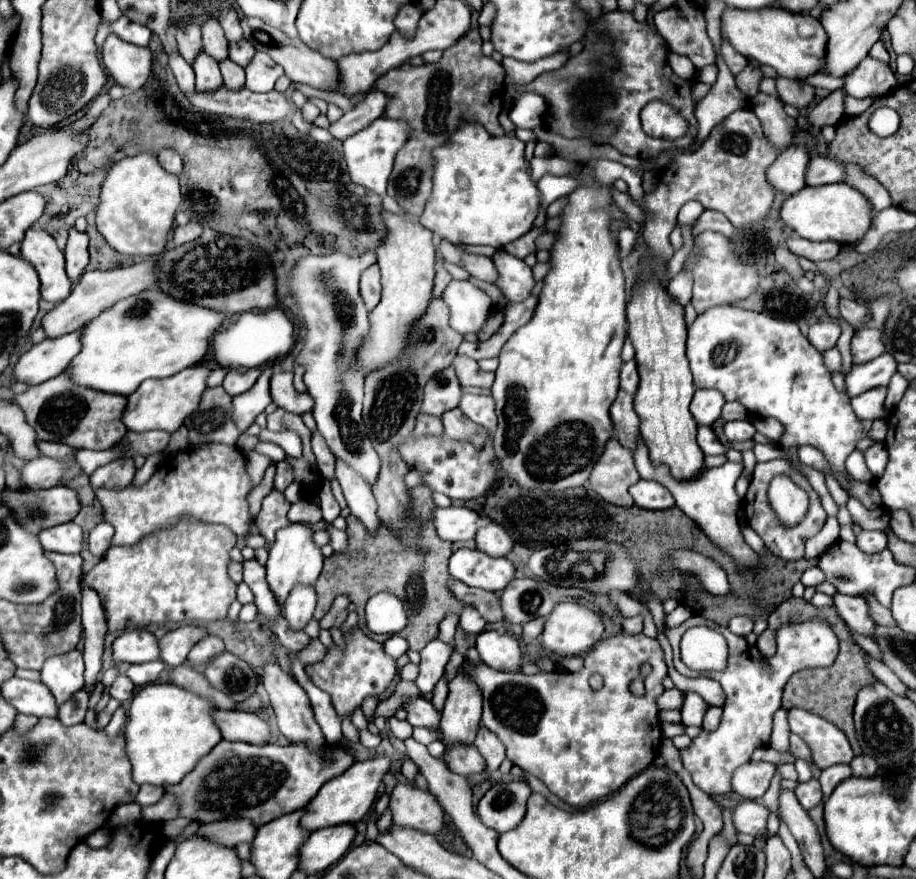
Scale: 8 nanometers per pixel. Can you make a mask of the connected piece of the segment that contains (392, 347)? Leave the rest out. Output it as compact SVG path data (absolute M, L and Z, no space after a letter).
M382 212L386 220L386 240L376 248L378 266L382 272L381 300L370 313L370 337L366 341L364 368L374 370L386 362L390 362L398 352L406 346L406 332L410 324L414 324L416 316L424 312L426 304L432 298L432 280L434 280L434 264L436 264L436 248L432 244L432 232L422 228L418 220L408 214L396 216L390 212Z

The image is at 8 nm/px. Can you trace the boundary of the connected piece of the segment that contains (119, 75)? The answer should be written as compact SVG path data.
M110 34L102 46L102 62L118 86L126 88L128 92L136 92L150 76L152 54L148 48L128 44Z

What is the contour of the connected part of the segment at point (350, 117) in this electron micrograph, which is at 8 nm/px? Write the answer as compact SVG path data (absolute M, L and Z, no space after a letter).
M370 90L362 102L358 102L352 110L348 110L338 122L330 126L330 134L338 140L346 140L346 136L352 136L354 132L360 132L366 128L374 118L380 118L388 104L388 94L380 90Z

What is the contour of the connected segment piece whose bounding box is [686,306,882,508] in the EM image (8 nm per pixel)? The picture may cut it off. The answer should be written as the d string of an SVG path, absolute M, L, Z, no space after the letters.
M714 306L688 326L686 356L696 388L716 388L728 402L736 400L750 412L780 420L786 426L784 448L804 444L818 448L844 480L850 498L860 500L866 508L882 506L876 486L852 478L844 464L856 450L858 440L868 438L872 422L860 422L854 416L850 398L834 388L832 376L822 364L822 354L800 332L798 324L738 306Z

